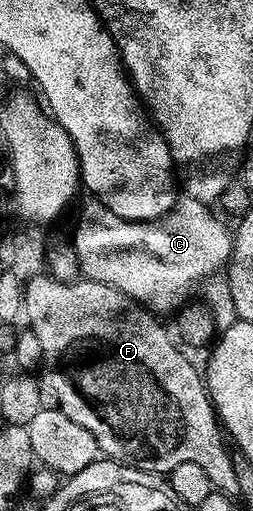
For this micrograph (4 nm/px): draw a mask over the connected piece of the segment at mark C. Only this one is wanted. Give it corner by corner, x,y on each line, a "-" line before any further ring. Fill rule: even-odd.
187,195
177,200
176,206
158,221
127,221
101,201
88,199
80,209
80,218
76,221
76,237
74,244
78,251
80,272
87,280
106,283
118,291
122,291
145,309
165,315
179,310
192,296
192,288
203,283
207,277
227,266
232,255
233,234
211,213
209,206
203,201
196,201

